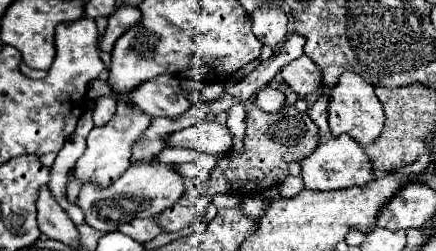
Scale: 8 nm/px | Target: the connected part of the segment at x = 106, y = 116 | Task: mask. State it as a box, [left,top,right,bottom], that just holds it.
[93,97,117,127]

